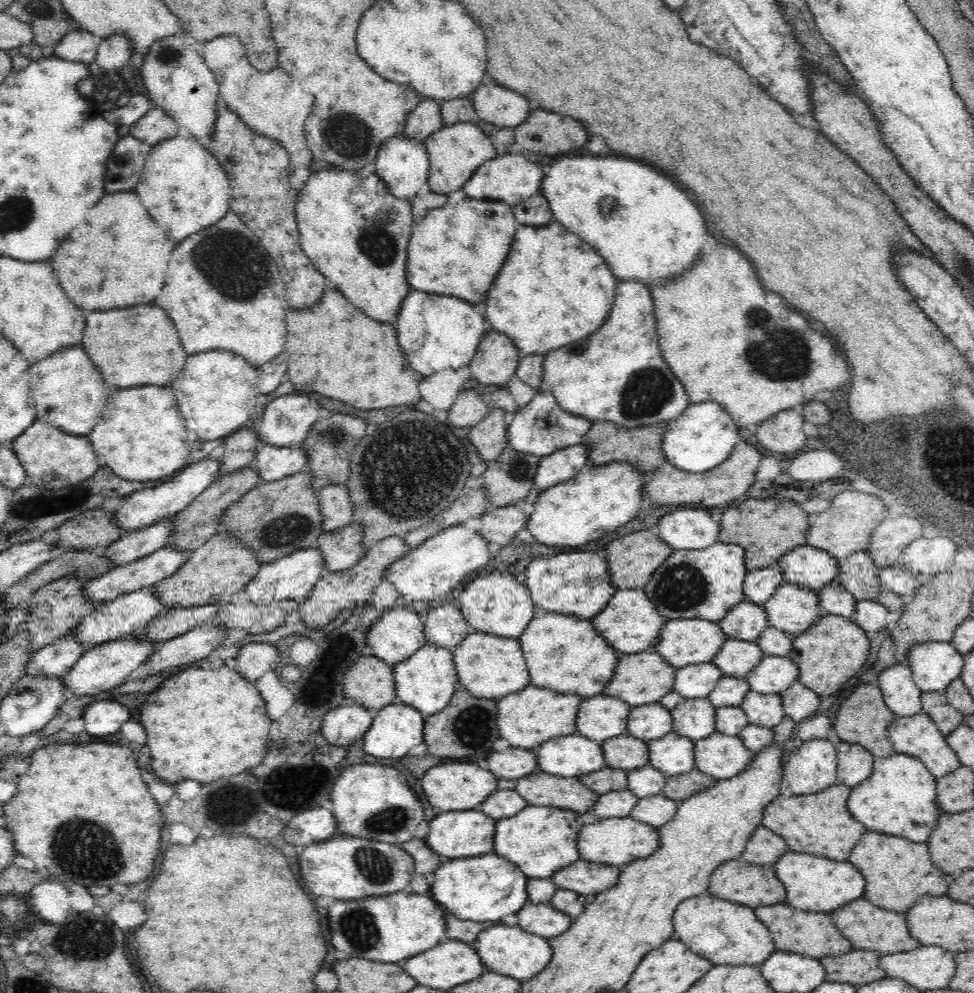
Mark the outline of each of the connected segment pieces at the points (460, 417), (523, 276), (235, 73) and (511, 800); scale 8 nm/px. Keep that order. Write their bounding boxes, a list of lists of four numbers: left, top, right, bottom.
[[448,389,488,428],[486,221,616,355],[202,35,314,173],[477,789,528,821]]

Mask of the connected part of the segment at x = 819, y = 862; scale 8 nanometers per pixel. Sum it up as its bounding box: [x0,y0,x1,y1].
[774,852,864,912]

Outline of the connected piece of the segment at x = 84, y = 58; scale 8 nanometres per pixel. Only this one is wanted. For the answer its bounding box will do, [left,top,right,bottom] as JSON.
[55,29,102,65]

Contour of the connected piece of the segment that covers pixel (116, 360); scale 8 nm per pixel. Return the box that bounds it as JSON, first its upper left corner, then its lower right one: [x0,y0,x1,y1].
[82,304,186,388]

